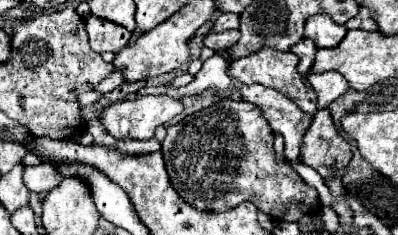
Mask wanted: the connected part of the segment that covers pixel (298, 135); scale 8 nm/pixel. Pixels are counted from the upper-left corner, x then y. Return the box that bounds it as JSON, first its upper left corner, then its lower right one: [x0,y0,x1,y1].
[240,84,312,164]

